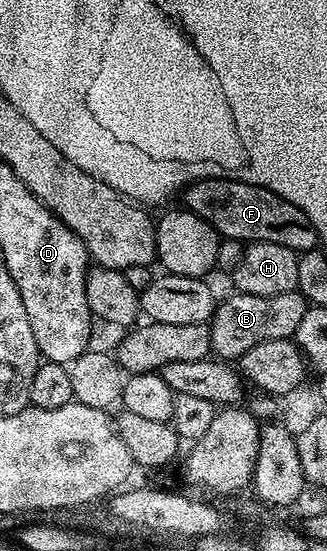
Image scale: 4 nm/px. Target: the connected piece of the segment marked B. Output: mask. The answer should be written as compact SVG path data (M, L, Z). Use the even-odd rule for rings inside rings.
M298 290L279 293L275 297L255 297L254 295L233 293L230 299L225 299L222 303L220 300L216 304L212 320L209 323L212 354L222 361L237 361L240 360L243 353L247 353L247 349L251 349L263 341L293 339L299 329L299 321L303 321L306 306L307 300Z

